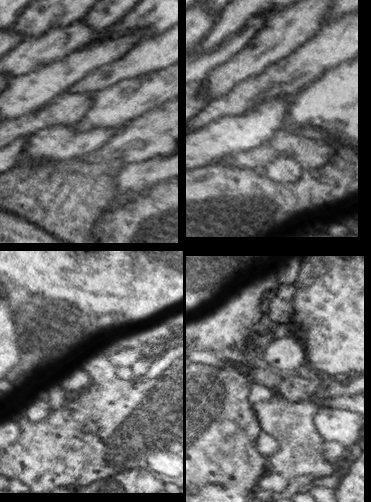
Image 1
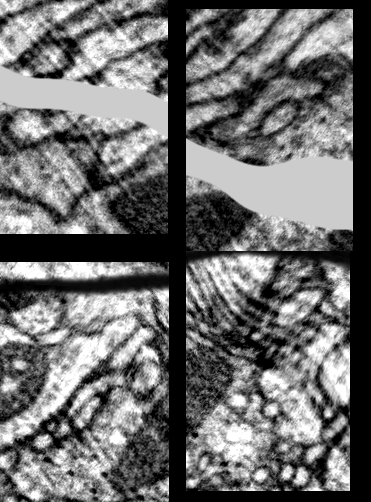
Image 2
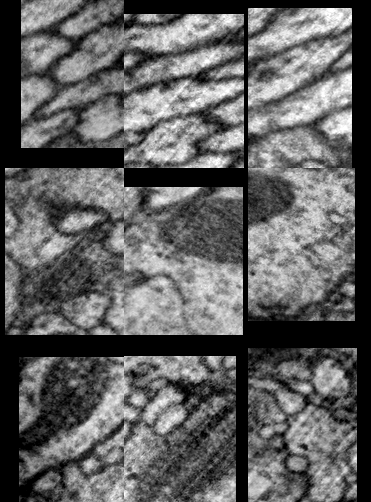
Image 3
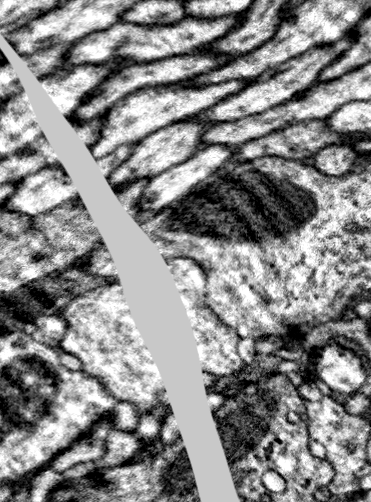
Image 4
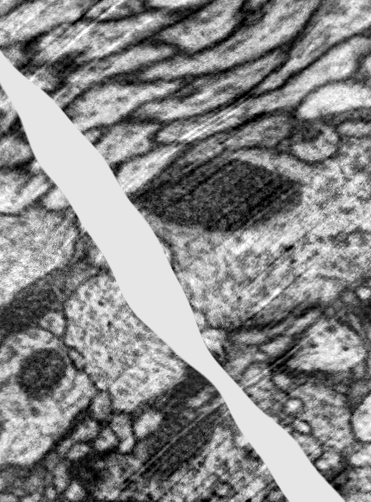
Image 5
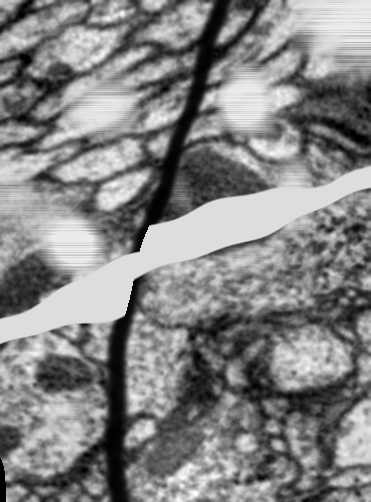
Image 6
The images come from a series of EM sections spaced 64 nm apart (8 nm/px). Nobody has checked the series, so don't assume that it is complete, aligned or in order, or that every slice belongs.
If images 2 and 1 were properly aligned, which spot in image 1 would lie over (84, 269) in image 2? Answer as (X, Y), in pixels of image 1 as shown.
(105, 277)

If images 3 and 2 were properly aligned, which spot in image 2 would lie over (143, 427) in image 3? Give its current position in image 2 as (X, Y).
(121, 399)

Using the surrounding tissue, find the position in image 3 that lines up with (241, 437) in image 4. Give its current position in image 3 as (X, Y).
(201, 466)

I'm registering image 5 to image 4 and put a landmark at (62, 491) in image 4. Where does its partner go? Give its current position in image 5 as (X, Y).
(64, 470)

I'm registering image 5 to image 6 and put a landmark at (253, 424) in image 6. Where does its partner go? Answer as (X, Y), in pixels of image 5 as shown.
(276, 405)

